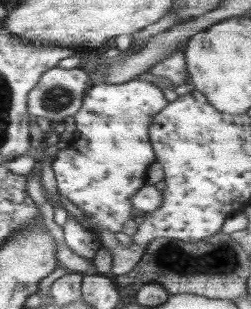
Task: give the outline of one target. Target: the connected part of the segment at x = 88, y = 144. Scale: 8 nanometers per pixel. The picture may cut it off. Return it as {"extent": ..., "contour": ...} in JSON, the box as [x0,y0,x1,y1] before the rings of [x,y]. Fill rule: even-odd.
{"extent":[53,79,169,232],"contour":[[[132,79],[119,85],[95,85],[82,100],[81,108],[73,115],[76,121],[76,130],[80,136],[74,138],[72,147],[58,151],[53,163],[56,187],[60,194],[64,194],[72,204],[76,204],[84,218],[89,221],[92,232],[101,230],[120,232],[126,221],[133,224],[132,203],[129,197],[142,188],[146,181],[147,171],[156,156],[149,138],[148,129],[154,123],[154,115],[160,113],[169,99],[162,89],[150,81]]]}

